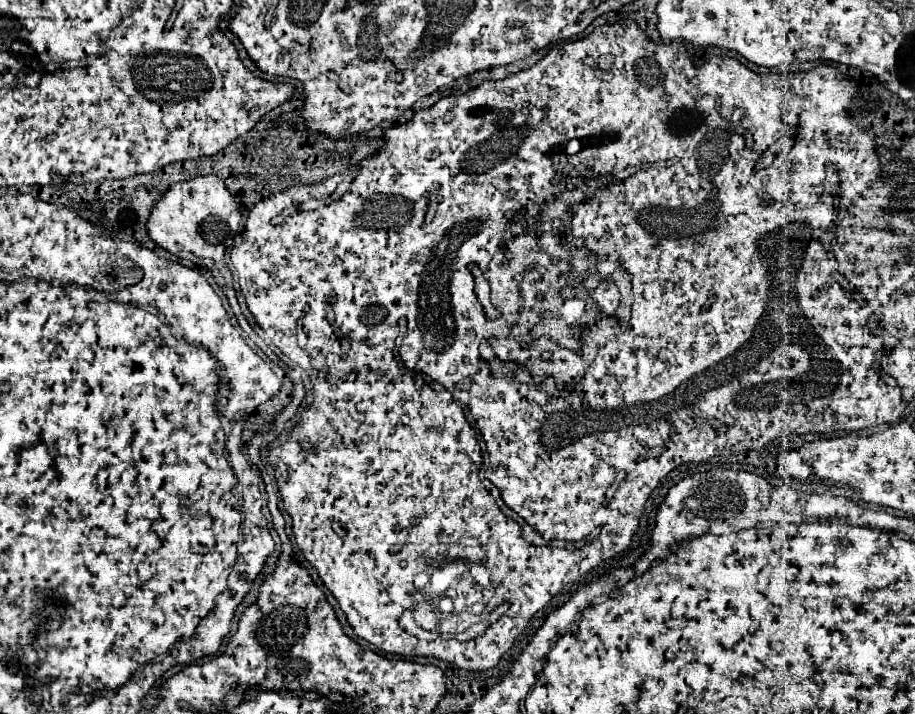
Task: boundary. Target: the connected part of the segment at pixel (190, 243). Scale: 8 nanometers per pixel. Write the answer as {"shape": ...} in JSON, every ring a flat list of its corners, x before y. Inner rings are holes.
{"shape":[[196,176,188,182,174,184,158,204,154,204,146,224,150,238,174,256,186,258,200,268,224,270,224,254,234,242,240,226,240,206,216,176]]}

